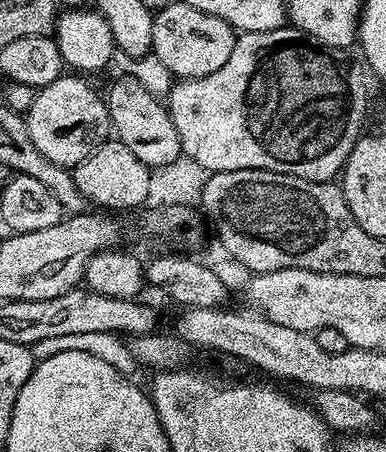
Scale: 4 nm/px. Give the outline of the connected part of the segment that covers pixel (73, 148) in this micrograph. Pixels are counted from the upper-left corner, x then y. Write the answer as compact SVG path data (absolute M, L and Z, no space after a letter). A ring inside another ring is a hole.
M63 73L47 87L38 88L31 108L25 112L33 145L37 145L49 161L68 169L85 161L85 157L89 157L112 130L111 114L107 111L104 96L100 92L98 95L83 79L86 78L75 73Z

